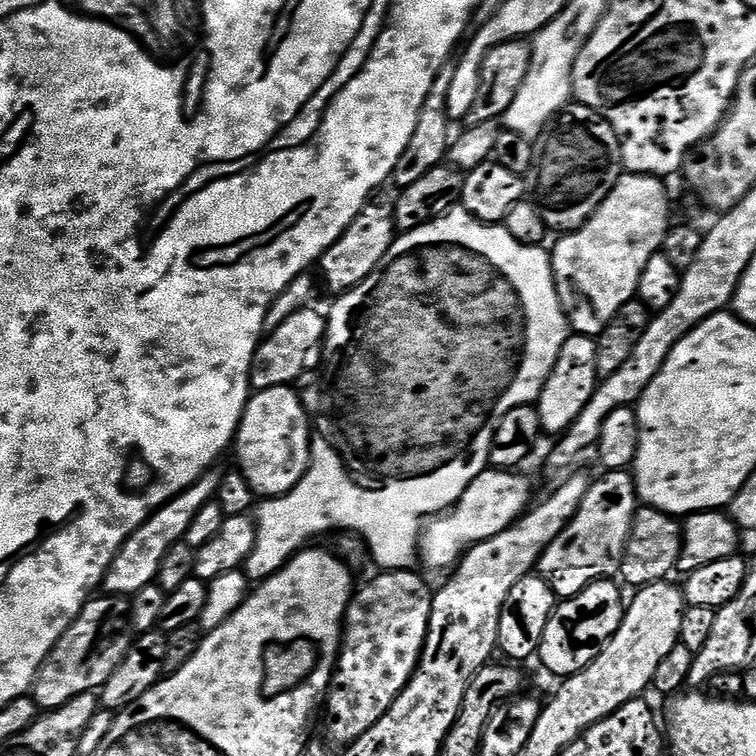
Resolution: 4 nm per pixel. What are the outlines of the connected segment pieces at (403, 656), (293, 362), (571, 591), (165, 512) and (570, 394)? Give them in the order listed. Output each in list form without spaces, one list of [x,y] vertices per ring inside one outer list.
[[[384,570],[376,576],[364,589],[353,595],[348,604],[348,615],[344,618],[344,634],[340,659],[336,662],[336,669],[332,671],[332,684],[328,687],[326,708],[328,704],[328,736],[339,746],[352,744],[402,694],[404,687],[420,665],[420,655],[428,637],[430,614],[432,613],[433,589],[428,589],[428,584],[419,576],[416,570]]]
[[[309,306],[292,314],[261,341],[251,370],[251,384],[255,391],[295,385],[304,372],[312,367],[315,369],[318,361],[323,359],[327,319],[322,312],[320,314],[314,308]]]
[[[605,471],[601,480],[593,479],[586,490],[586,498],[582,498],[580,508],[574,514],[574,518],[546,546],[538,565],[538,574],[554,590],[558,598],[576,596],[586,586],[590,586],[595,580],[606,580],[620,576],[620,567],[623,562],[623,554],[626,550],[628,535],[631,533],[632,523],[638,509],[638,497],[636,495],[636,482],[631,471],[623,472]]]
[[[212,468],[201,475],[196,483],[186,489],[182,495],[172,499],[170,503],[164,504],[127,539],[104,576],[102,588],[107,595],[128,598],[136,595],[138,590],[144,589],[155,581],[157,572],[161,568],[162,558],[166,556],[166,551],[184,538],[194,516],[198,514],[198,510],[215,499],[223,476],[223,473],[217,470]]]
[[[569,335],[558,354],[558,362],[554,362],[554,370],[550,370],[550,378],[546,378],[546,386],[542,386],[540,399],[534,405],[536,413],[540,415],[541,429],[545,433],[563,434],[574,418],[586,410],[586,402],[590,402],[600,379],[595,339],[591,336]]]

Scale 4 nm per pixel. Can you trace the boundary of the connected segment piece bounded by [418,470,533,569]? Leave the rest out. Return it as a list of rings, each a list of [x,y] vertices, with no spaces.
[[[485,470],[478,474],[451,510],[423,525],[418,549],[422,564],[428,568],[451,569],[471,545],[502,534],[502,530],[520,519],[533,503],[532,484],[528,480],[531,479],[527,475],[516,470]]]

